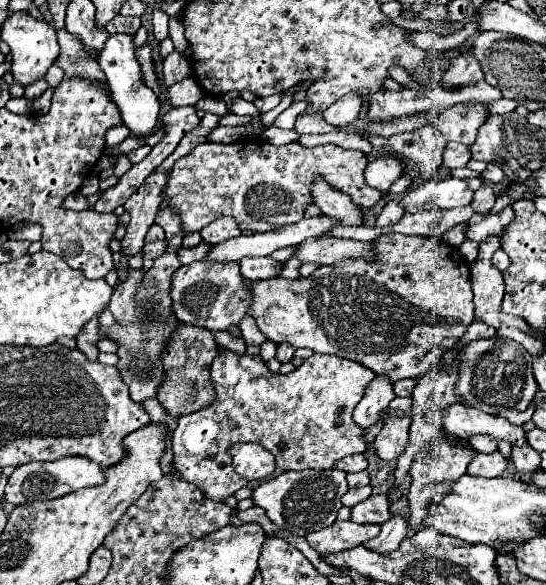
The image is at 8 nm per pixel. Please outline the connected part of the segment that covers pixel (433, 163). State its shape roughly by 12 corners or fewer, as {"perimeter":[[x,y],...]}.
{"perimeter":[[426,124],[390,138],[368,136],[372,146],[390,144],[396,154],[418,162],[428,180],[442,164],[446,136]]}

